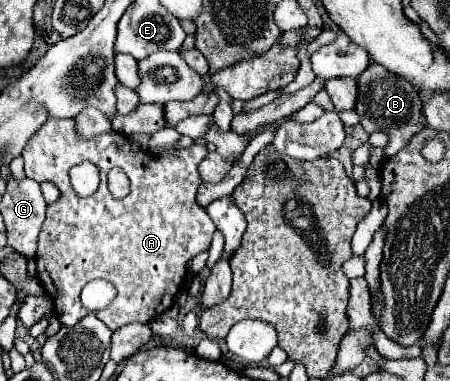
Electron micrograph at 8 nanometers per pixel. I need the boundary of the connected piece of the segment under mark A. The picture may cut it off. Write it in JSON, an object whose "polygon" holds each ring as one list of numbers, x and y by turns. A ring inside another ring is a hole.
{"polygon":[[49,119,31,137,23,151,27,177,31,177,37,183,51,181,61,191,57,203,47,205,47,217,43,221,37,241,35,263,37,273,45,271,51,277,51,283,55,287,55,291,51,293,55,317,63,327,73,327,87,315,87,309,81,307,79,295,85,283,93,279,107,279,117,289,117,297,113,299,113,303,107,309,97,311,97,319,101,319,111,331,133,321,149,323,155,315,165,313,173,305,173,299,185,281,187,263,197,253,209,249,211,235,215,233,215,225,207,217,207,211,195,201,197,187,201,185,197,163,201,163,205,155,205,145,191,145,175,153,175,157,151,157,147,151,139,153,131,149,131,141,127,141,127,137,119,135,117,131,109,135,103,133,99,137,83,139,75,131,75,119],[81,161,91,161,101,171,101,185,97,193,91,197,77,197,69,183,69,169],[113,167,123,167,131,181,131,193,125,199,113,199,113,195,107,189,107,173]]}

